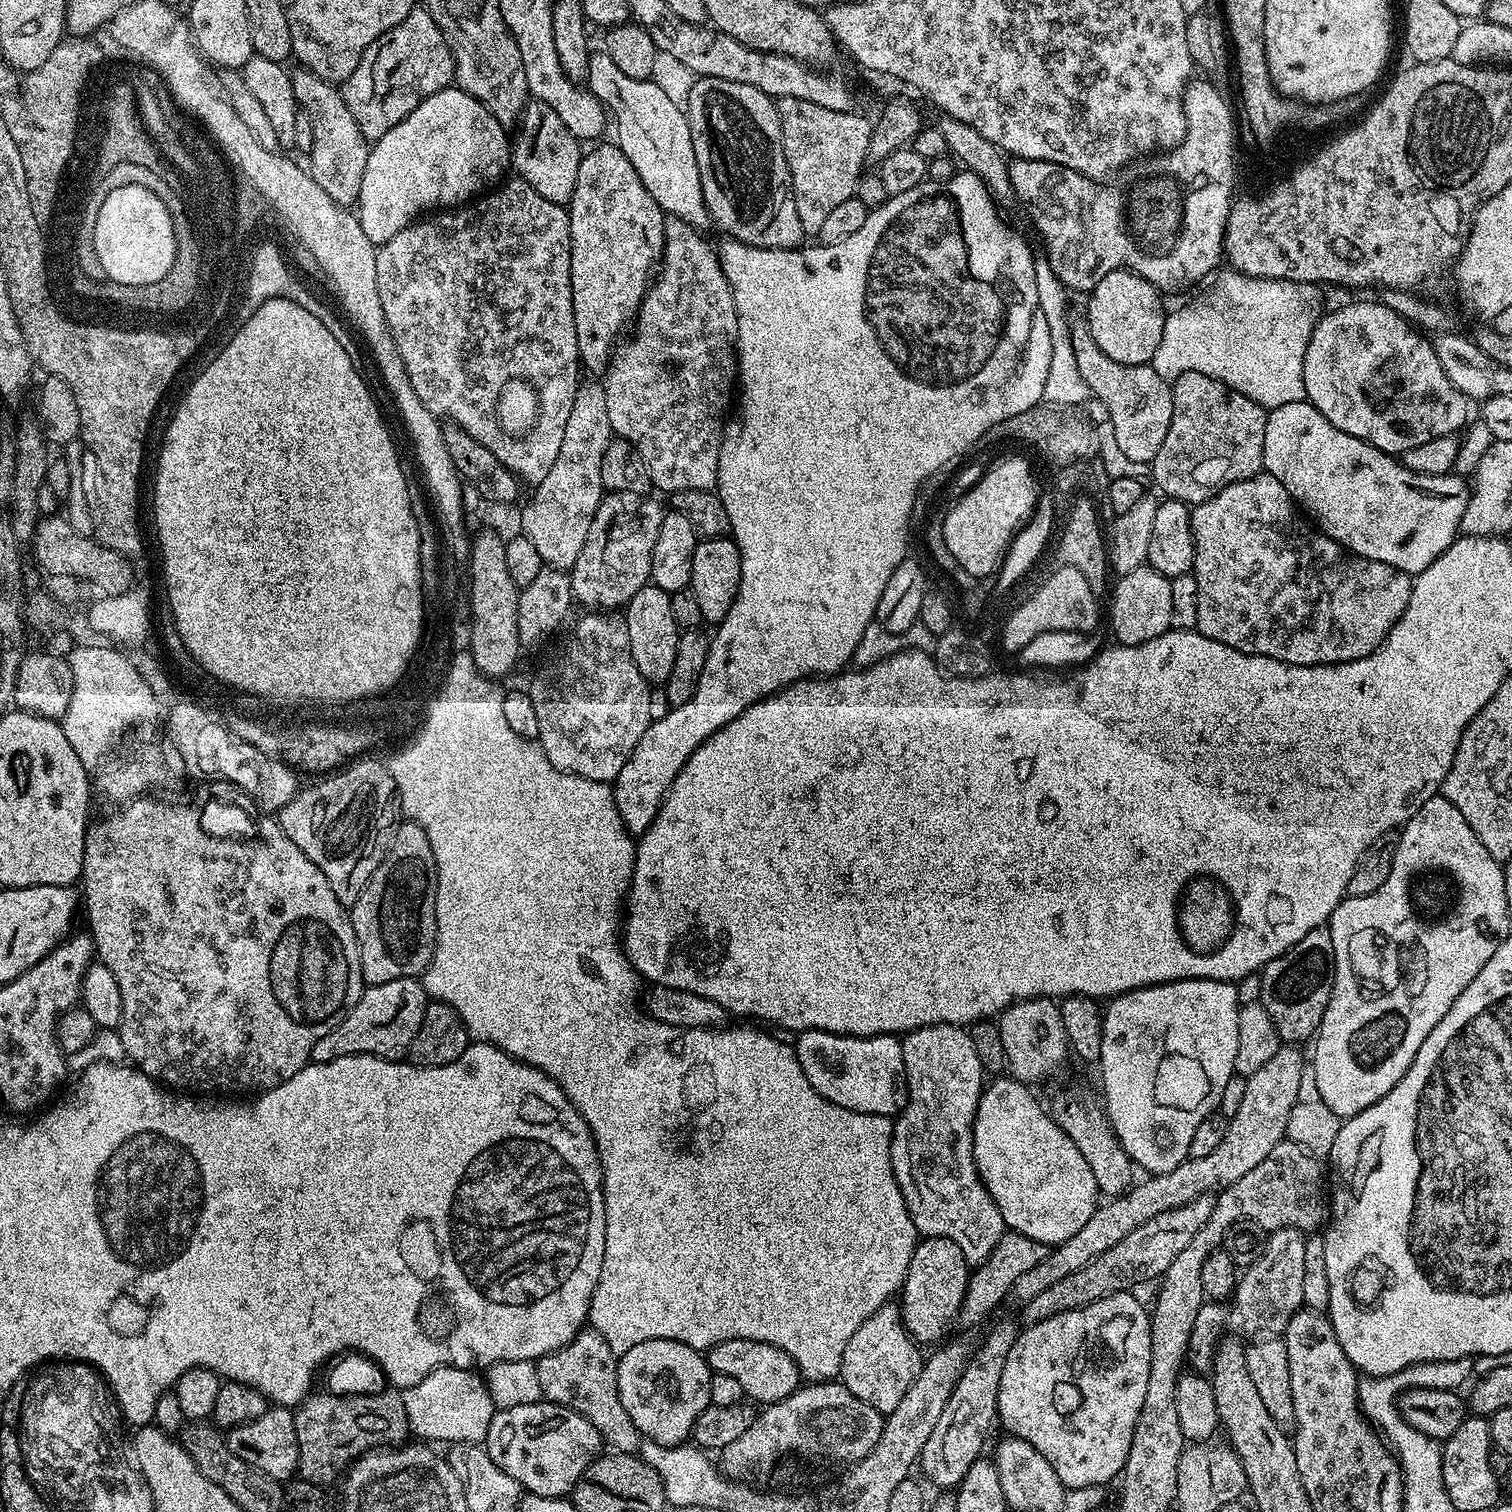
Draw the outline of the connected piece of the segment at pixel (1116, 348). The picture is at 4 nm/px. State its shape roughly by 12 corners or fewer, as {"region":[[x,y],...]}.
{"region":[[1136,272],[1086,296],[1087,335],[1126,366],[1151,365],[1166,315]]}

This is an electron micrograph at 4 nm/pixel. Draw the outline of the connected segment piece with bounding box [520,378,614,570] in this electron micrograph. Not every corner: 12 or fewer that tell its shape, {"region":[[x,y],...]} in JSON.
{"region":[[604,385],[576,388],[558,458],[520,516],[547,567],[571,570],[606,495]]}

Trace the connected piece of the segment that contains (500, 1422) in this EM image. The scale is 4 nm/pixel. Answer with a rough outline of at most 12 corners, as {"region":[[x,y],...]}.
{"region":[[493,1411],[483,1447],[525,1493],[564,1498],[601,1455],[582,1414]]}

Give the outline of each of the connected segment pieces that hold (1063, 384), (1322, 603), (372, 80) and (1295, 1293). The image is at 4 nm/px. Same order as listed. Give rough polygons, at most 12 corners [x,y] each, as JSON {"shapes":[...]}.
{"shapes":[[[1036,260],[1038,306],[1050,326],[1044,400],[1060,410],[1090,400],[1074,358],[1068,298]],[[1270,473],[1192,508],[1195,631],[1366,658],[1413,577],[1317,530]],[[423,6],[344,81],[370,142],[449,87],[450,46]],[[1267,1233],[1239,1273],[1234,1312],[1280,1334],[1301,1311],[1305,1233]]]}

